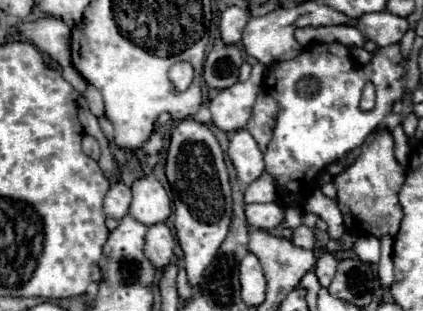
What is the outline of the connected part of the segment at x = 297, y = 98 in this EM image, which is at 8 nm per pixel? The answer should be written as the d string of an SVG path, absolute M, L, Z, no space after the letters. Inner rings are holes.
M312 44L298 54L294 60L276 62L266 72L266 92L278 102L278 120L274 126L272 140L264 152L266 172L274 176L280 190L288 192L298 188L300 184L314 184L318 174L328 168L328 164L338 162L346 152L360 148L364 140L378 128L382 118L392 112L392 104L402 100L404 96L404 74L406 74L406 58L400 52L400 44L390 44L386 48L376 48L372 52L372 60L364 66L352 62L346 46L342 44ZM366 82L376 86L376 106L368 112L360 110L360 96Z

